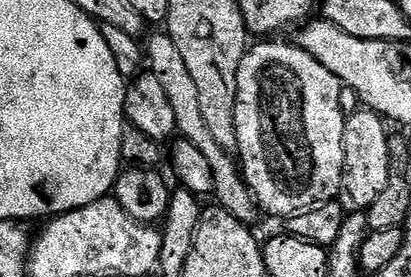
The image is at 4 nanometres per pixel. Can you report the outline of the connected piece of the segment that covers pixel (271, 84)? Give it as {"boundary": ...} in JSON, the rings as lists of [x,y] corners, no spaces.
{"boundary":[[[257,41],[238,68],[236,140],[243,176],[257,203],[267,213],[291,216],[339,195],[346,110],[340,107],[340,81],[314,56],[295,44],[272,41]]]}

